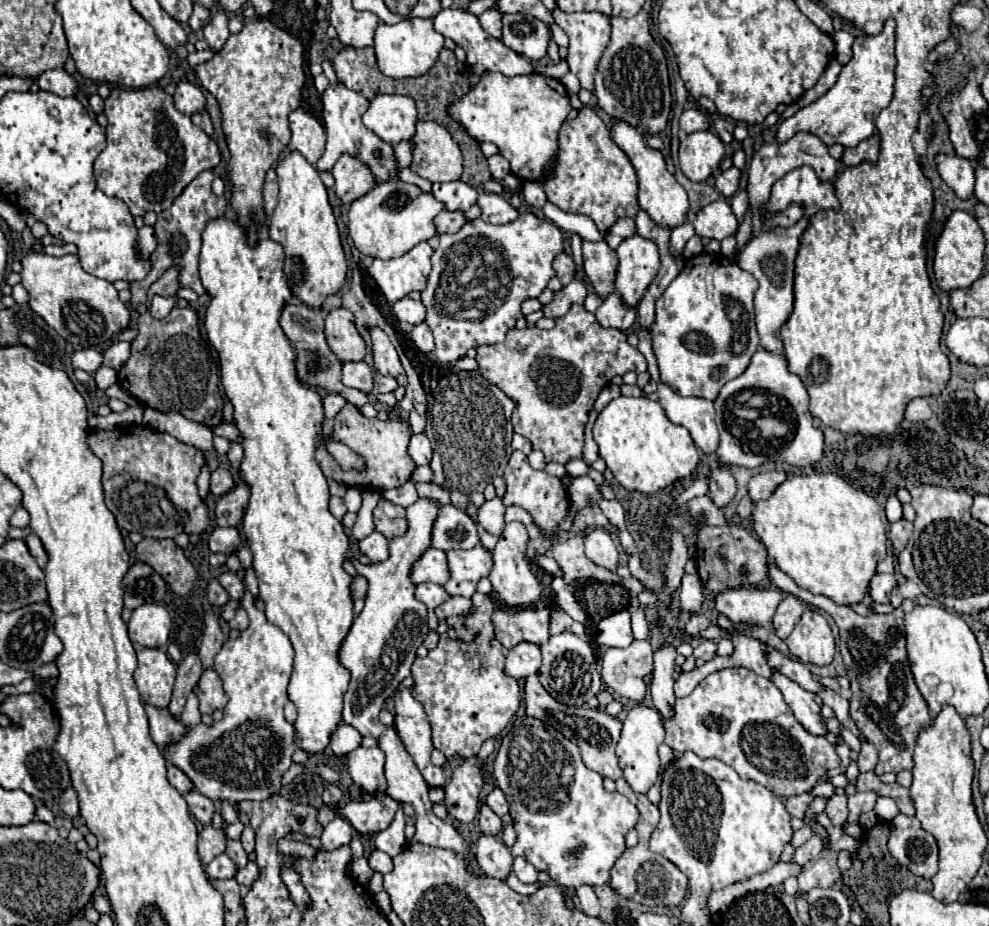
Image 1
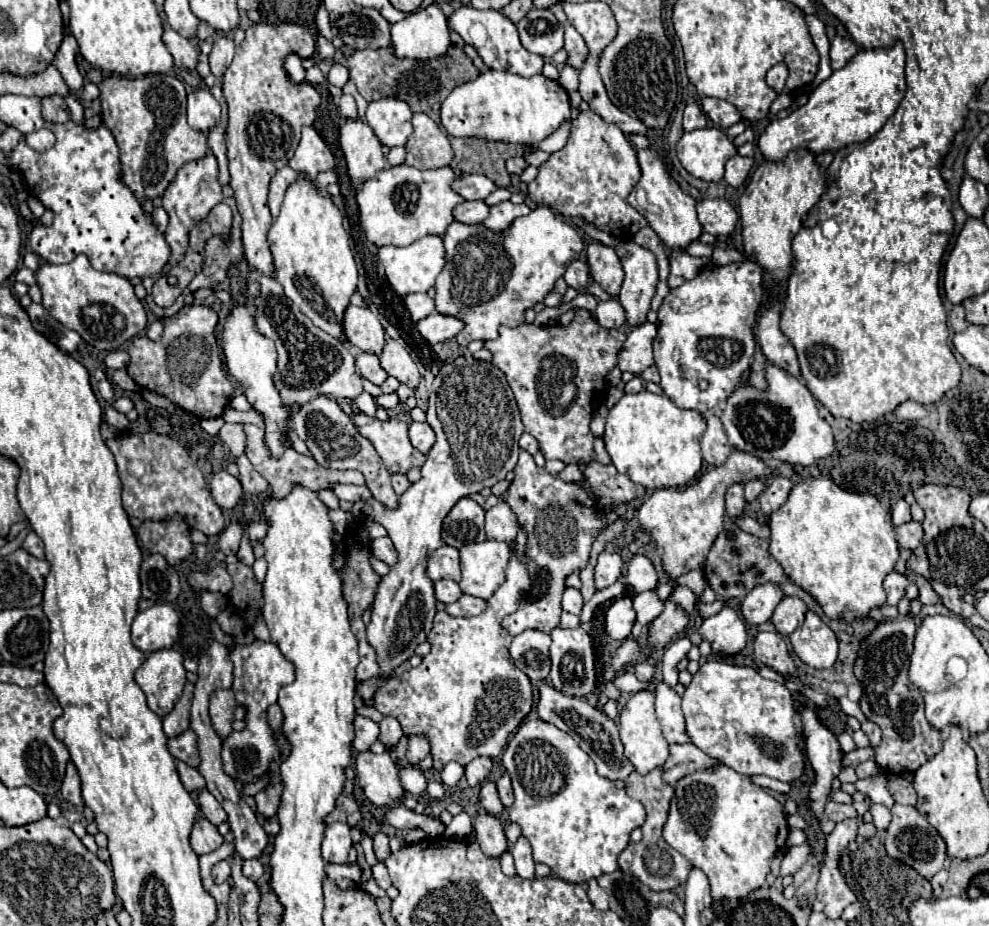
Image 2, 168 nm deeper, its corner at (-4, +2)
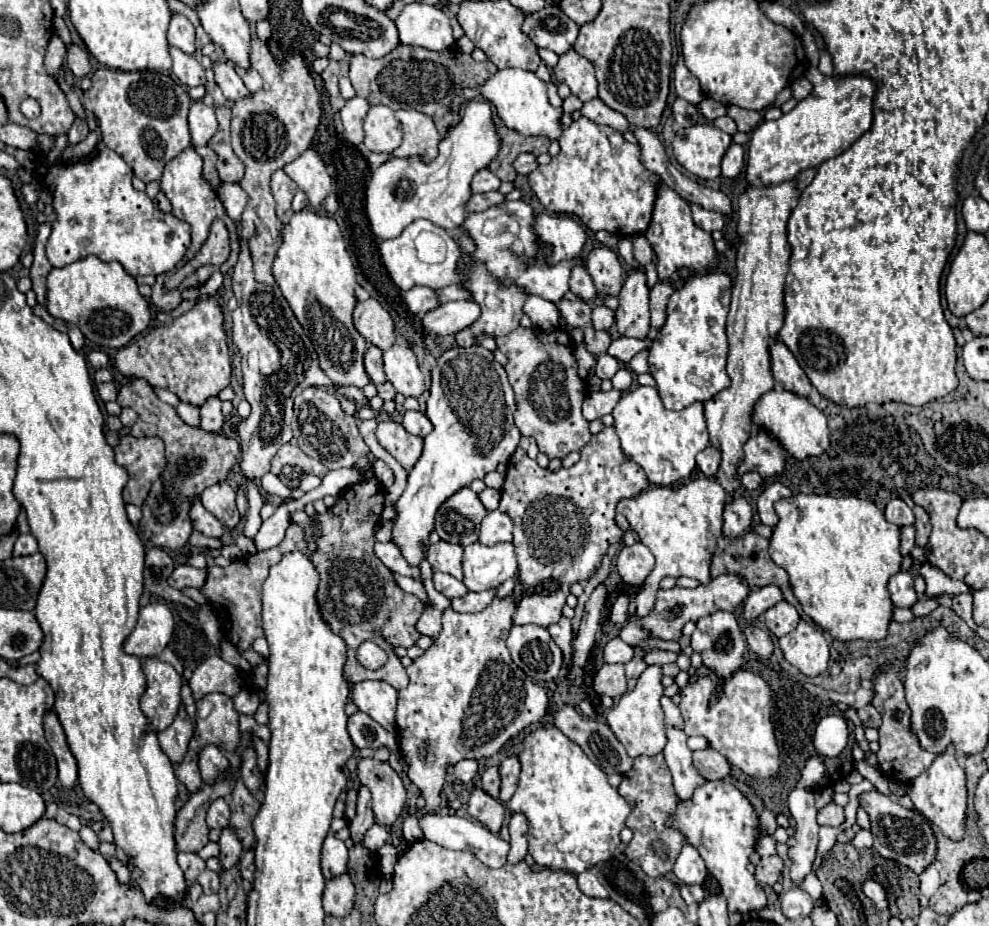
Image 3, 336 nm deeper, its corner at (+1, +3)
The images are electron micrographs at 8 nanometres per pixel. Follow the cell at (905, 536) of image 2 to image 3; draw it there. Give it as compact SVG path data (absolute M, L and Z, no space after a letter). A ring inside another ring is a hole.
M904 526L900 530L900 552L902 552L902 556L908 556L912 552L912 548L916 546L914 544L914 534L916 534L914 526Z

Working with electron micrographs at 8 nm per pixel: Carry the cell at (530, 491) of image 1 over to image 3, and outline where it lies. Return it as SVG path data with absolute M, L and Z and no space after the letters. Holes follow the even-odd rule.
M604 428L600 434L596 434L582 450L580 450L580 462L572 468L560 468L558 472L550 472L546 468L540 468L536 460L528 458L522 448L514 452L514 456L508 462L508 472L504 486L500 490L500 510L506 512L514 522L514 550L520 564L520 580L544 580L550 586L550 594L530 594L524 596L518 602L514 624L538 624L548 628L550 624L558 622L562 618L562 608L566 604L566 596L570 594L568 588L574 582L584 582L594 574L598 568L598 562L602 560L602 554L612 542L622 540L622 530L614 522L614 510L616 504L622 498L632 498L648 488L648 480L644 476L644 470L638 464L630 464L622 458L622 450L618 446L618 436L612 428Z

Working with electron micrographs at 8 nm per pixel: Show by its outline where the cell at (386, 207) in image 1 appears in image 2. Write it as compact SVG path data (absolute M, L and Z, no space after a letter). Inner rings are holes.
M395 165L379 171L379 175L375 175L375 179L369 179L363 185L363 191L357 195L365 237L377 247L403 247L425 235L445 235L449 223L455 219L455 205L463 201L463 197L451 187L451 183L459 177L461 173L457 173L451 165L429 171L421 171L409 165Z

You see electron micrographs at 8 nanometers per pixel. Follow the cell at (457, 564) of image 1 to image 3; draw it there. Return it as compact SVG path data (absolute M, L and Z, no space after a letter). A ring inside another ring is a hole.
M474 542L464 548L462 570L464 570L462 582L470 592L498 588L518 570L514 546L508 542L494 546Z

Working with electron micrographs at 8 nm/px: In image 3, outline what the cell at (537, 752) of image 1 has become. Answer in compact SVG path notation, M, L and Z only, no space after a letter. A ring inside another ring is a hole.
M538 726L530 730L516 746L514 756L520 760L522 772L520 772L518 790L512 796L512 800L506 804L506 808L510 814L526 816L528 852L532 854L536 864L552 870L566 870L572 874L580 874L598 862L610 860L620 844L620 832L626 826L626 818L630 816L632 808L618 794L618 790L608 784L608 776L582 752L578 744L574 744L554 726Z

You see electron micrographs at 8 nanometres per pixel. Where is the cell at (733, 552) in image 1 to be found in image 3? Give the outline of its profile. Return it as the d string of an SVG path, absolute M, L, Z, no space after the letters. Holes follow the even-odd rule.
M746 532L738 538L726 538L726 536L718 538L718 546L714 550L712 564L710 564L710 576L718 578L722 574L740 576L750 588L760 588L768 584L776 584L776 586L788 584L788 574L780 566L776 566L768 554L768 540L754 532Z

